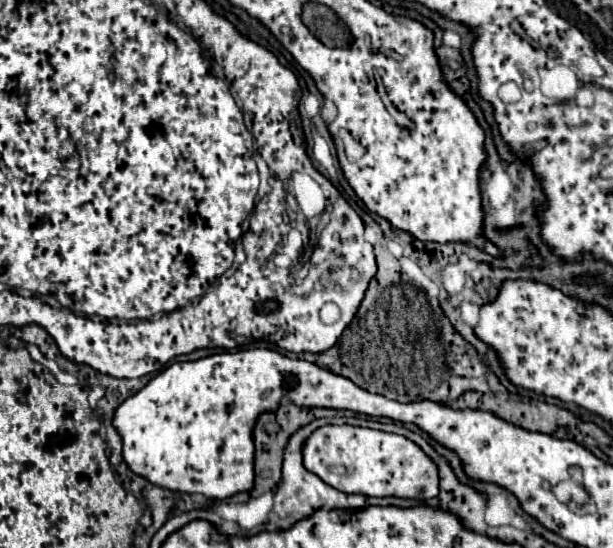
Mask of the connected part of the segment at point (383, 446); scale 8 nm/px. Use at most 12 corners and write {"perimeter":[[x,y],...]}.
{"perimeter":[[323,425],[303,465],[343,493],[419,501],[439,469],[395,433]]}

